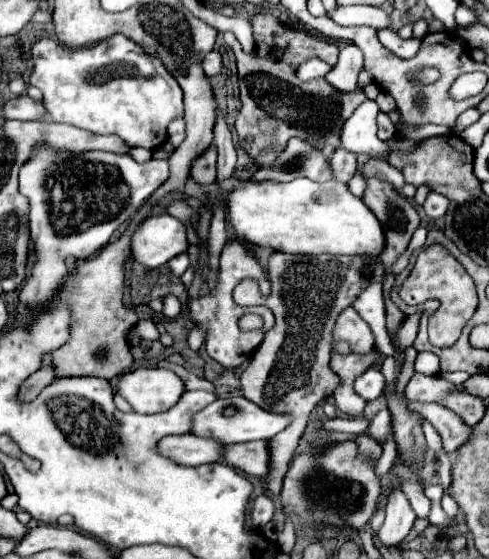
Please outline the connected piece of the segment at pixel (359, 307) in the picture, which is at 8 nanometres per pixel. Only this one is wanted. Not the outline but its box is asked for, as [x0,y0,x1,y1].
[354,283,396,355]

